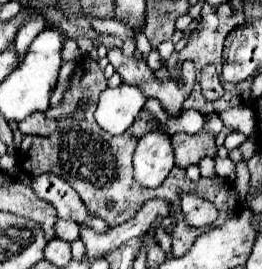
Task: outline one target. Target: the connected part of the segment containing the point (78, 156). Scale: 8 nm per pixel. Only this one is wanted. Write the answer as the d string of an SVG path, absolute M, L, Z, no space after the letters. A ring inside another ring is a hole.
M83 58L83 60L79 60L79 68L75 68L69 90L61 98L59 106L47 110L47 116L59 118L59 114L71 114L71 110L75 110L77 104L83 104L83 102L87 104L87 110L85 110L83 118L75 118L75 120L69 118L65 122L61 120L61 124L57 124L55 134L51 134L51 136L23 136L23 144L19 148L19 158L21 158L21 166L27 174L39 176L43 172L51 172L51 174L65 178L77 190L77 194L81 196L87 210L91 214L103 218L109 226L117 226L123 220L134 217L143 204L151 198L167 198L167 200L173 200L173 204L175 204L179 192L185 188L191 194L205 196L209 202L213 202L217 206L217 210L219 210L217 226L223 224L227 218L231 218L237 212L237 208L239 208L237 194L235 194L233 186L227 184L219 176L217 178L199 178L197 182L189 182L185 170L173 168L169 178L163 182L163 186L159 186L155 190L139 186L133 178L133 152L135 152L139 138L143 134L147 134L147 130L157 128L159 122L151 112L143 110L125 134L109 136L97 124L93 124L93 108L95 108L93 86L107 86L107 78L105 78L103 70L97 66L97 62Z

